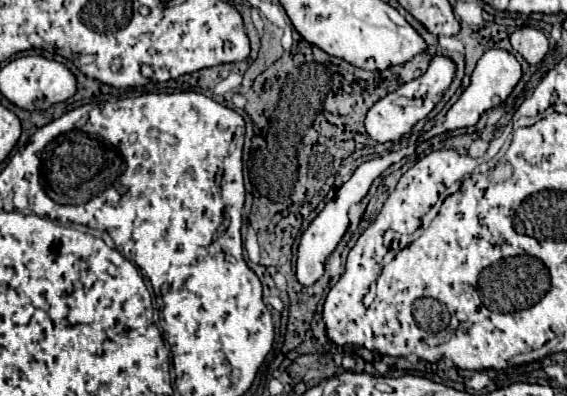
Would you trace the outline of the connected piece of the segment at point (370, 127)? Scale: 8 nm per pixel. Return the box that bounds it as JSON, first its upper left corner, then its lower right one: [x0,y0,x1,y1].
[364,57,456,143]

